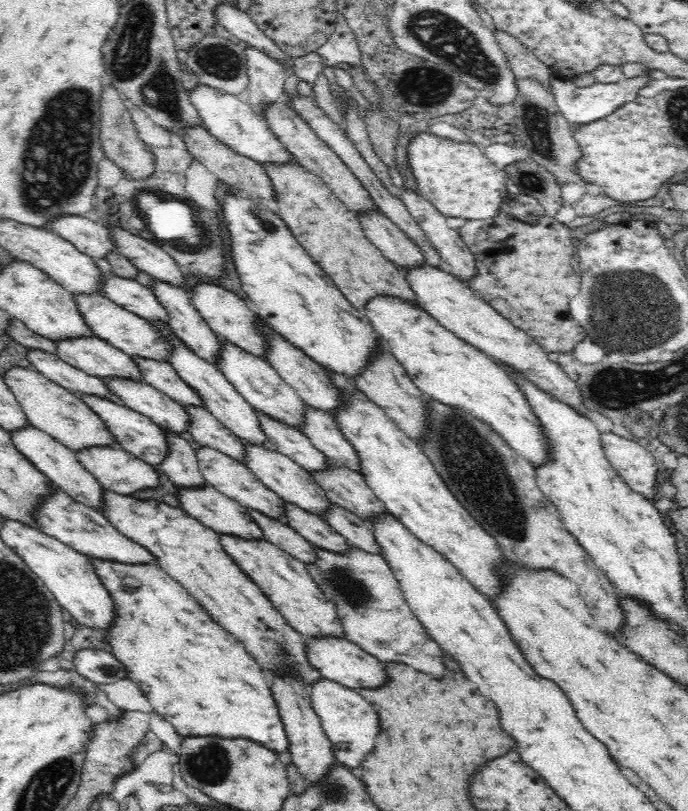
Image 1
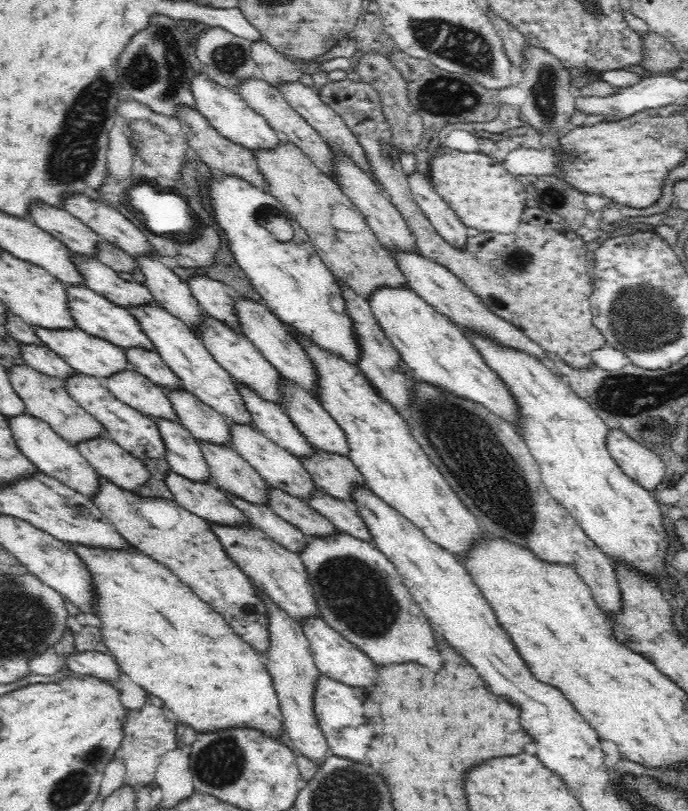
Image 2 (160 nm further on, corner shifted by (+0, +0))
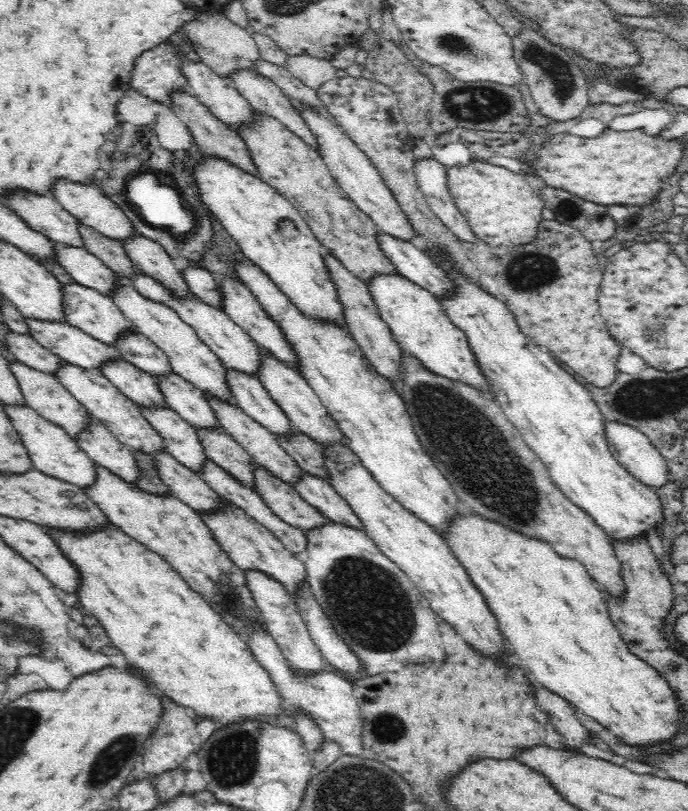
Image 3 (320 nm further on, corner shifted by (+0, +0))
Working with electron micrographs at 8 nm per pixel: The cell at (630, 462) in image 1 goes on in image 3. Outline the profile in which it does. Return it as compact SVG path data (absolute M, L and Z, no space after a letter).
M607 422L605 433L614 458L640 483L663 489L670 471L663 455L639 430L620 422Z

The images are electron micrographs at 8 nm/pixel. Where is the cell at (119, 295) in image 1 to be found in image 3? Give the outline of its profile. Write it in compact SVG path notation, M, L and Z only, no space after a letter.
M55 245L56 260L62 270L82 286L112 295L116 289L118 276L114 270L105 266L96 255L90 254L85 247Z

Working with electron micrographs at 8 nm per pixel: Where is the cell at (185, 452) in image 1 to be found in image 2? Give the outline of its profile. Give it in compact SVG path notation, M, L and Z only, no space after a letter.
M155 420L165 444L164 459L178 477L208 482L209 468L197 441L180 422Z

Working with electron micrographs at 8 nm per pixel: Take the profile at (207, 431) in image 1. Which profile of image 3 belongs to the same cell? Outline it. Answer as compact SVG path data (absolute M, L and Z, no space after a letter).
M174 372L158 376L157 381L167 406L194 429L221 428L220 421L204 391L198 390Z

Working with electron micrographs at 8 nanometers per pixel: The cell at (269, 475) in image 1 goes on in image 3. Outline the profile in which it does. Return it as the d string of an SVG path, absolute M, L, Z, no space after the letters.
M206 394L208 402L211 403L212 409L220 421L221 428L229 434L251 456L253 462L267 470L272 474L272 477L278 479L278 481L285 482L294 487L305 476L305 472L300 468L300 465L284 450L284 447L280 445L280 440L274 436L269 430L266 430L264 426L258 424L252 420L245 412L242 412L238 406L232 406L227 402L221 402L213 396Z

